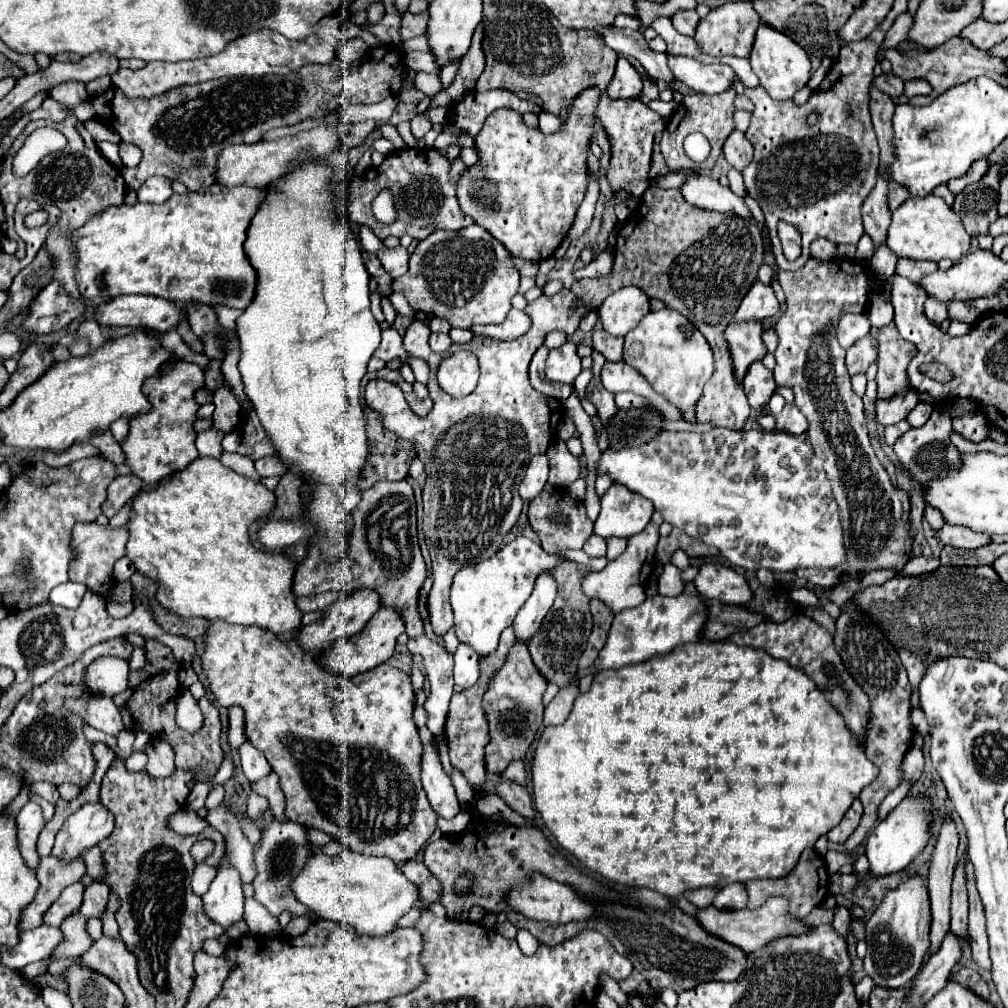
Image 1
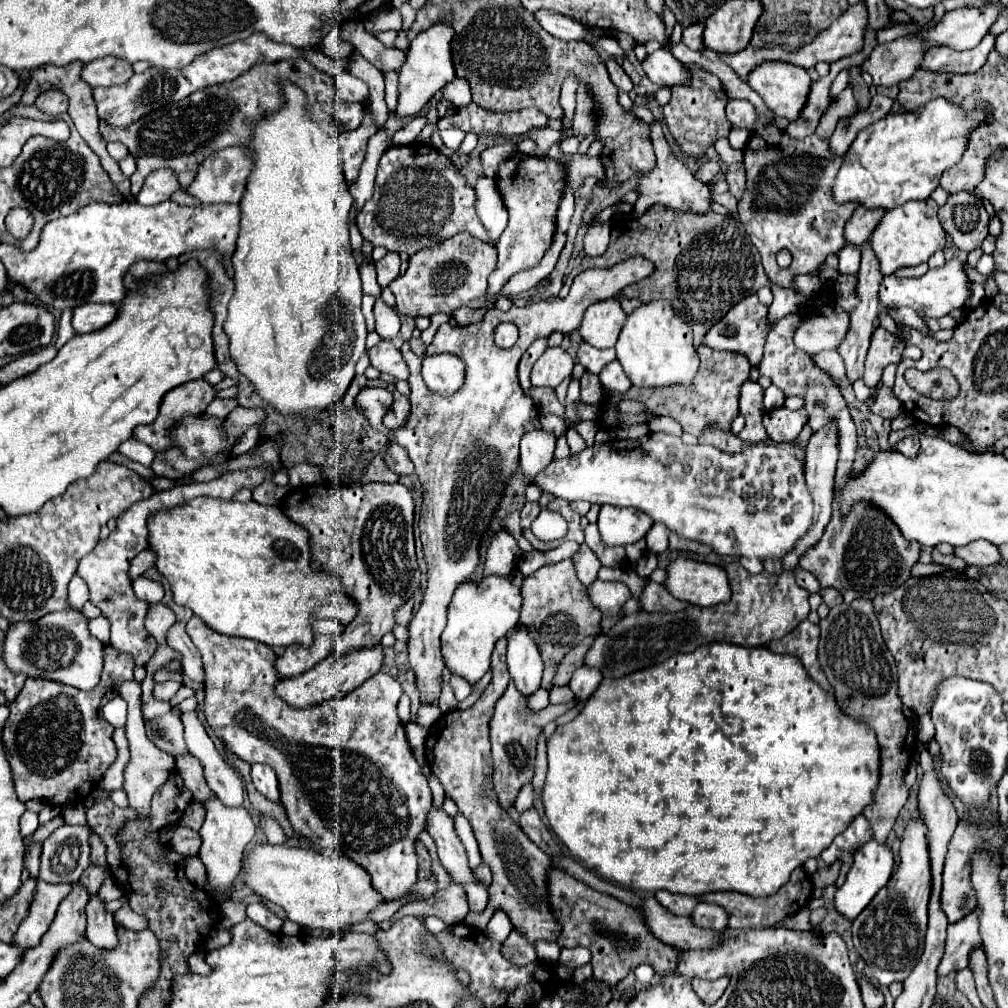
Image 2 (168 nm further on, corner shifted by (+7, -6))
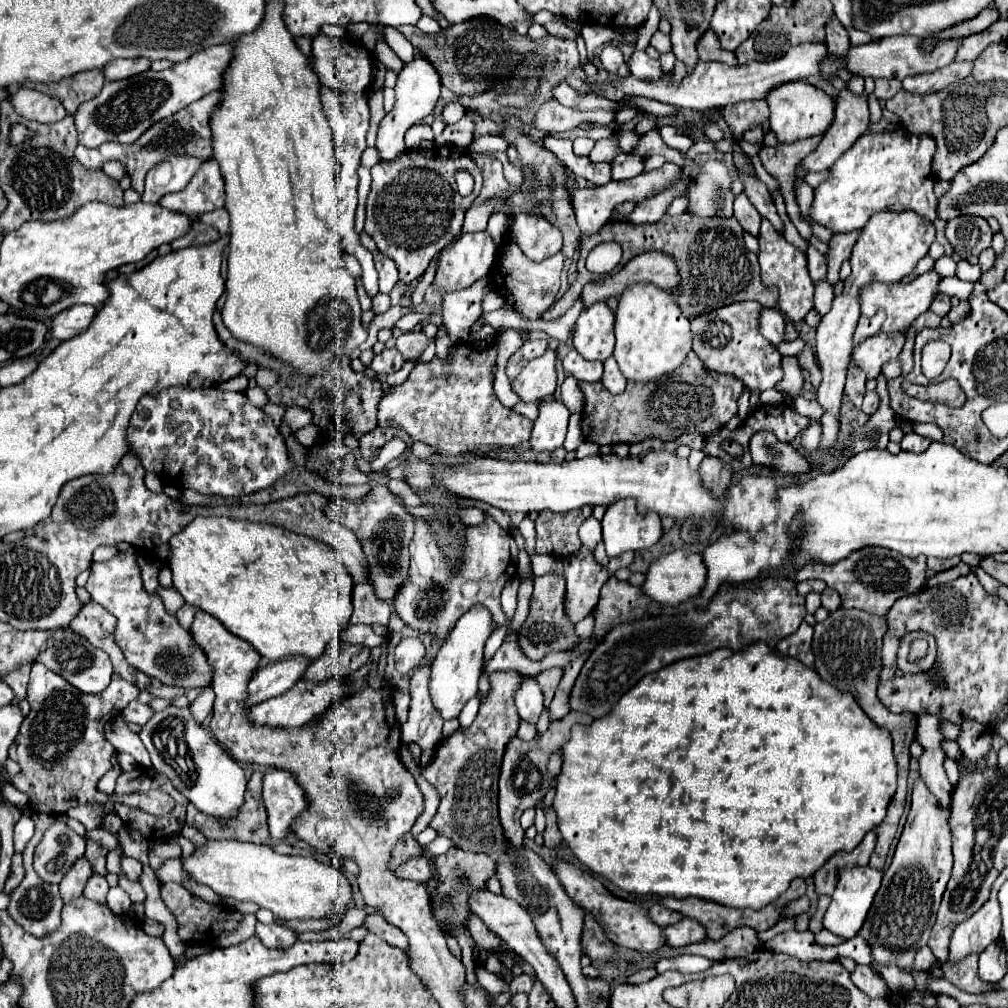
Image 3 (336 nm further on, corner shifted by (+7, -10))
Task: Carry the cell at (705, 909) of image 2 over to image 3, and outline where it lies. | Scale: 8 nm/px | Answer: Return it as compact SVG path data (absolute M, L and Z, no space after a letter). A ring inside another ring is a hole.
M683 918L681 922L667 926L665 936L667 936L669 946L687 946L687 944L707 940L707 928L703 924L699 924L697 920Z

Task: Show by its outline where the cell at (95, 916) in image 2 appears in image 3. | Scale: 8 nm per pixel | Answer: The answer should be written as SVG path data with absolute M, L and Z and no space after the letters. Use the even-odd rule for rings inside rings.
M91 876L91 880L87 882L85 886L85 896L89 900L95 900L99 904L105 904L105 896L109 892L109 886L107 886L107 880L103 876Z

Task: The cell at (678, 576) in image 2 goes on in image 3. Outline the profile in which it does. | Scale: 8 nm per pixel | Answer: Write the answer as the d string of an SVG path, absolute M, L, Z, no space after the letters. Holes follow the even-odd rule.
M675 550L667 556L661 556L655 560L647 572L647 580L643 584L643 590L647 596L659 604L669 604L669 606L681 606L687 604L689 598L697 598L699 592L703 592L707 582L707 566L701 558L701 554L689 552L689 550Z

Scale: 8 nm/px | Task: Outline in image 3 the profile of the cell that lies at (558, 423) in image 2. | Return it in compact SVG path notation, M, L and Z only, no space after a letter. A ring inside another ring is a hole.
M521 402L521 404L517 404L513 410L519 412L519 414L523 414L523 416L529 418L529 420L535 420L535 418L539 416L539 412L537 412L537 410L539 410L539 404L535 404L535 402L533 402L533 404L525 404L525 402Z

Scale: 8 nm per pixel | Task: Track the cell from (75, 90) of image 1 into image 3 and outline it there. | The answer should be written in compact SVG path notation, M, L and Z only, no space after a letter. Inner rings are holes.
M19 88L17 94L11 96L11 104L21 116L37 122L59 122L67 114L59 100L27 88Z

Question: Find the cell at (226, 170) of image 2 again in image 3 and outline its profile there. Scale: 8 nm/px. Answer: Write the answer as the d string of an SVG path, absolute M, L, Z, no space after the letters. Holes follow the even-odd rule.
M215 160L203 162L181 192L163 196L159 204L175 212L185 212L187 216L211 212L213 208L225 208L225 180L219 164Z

